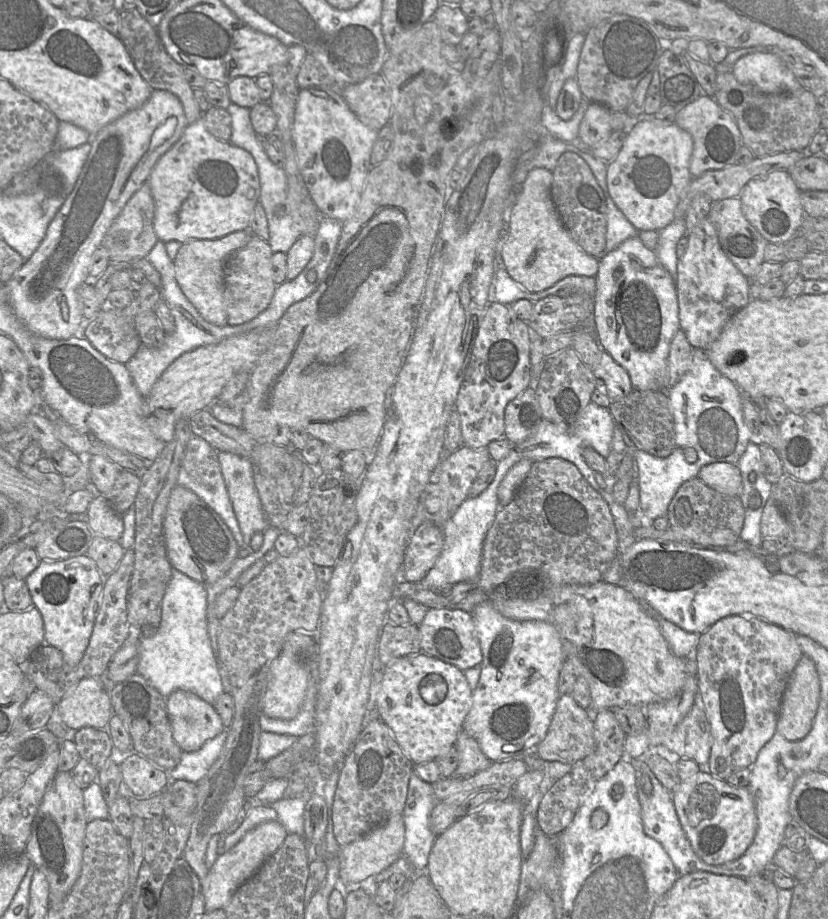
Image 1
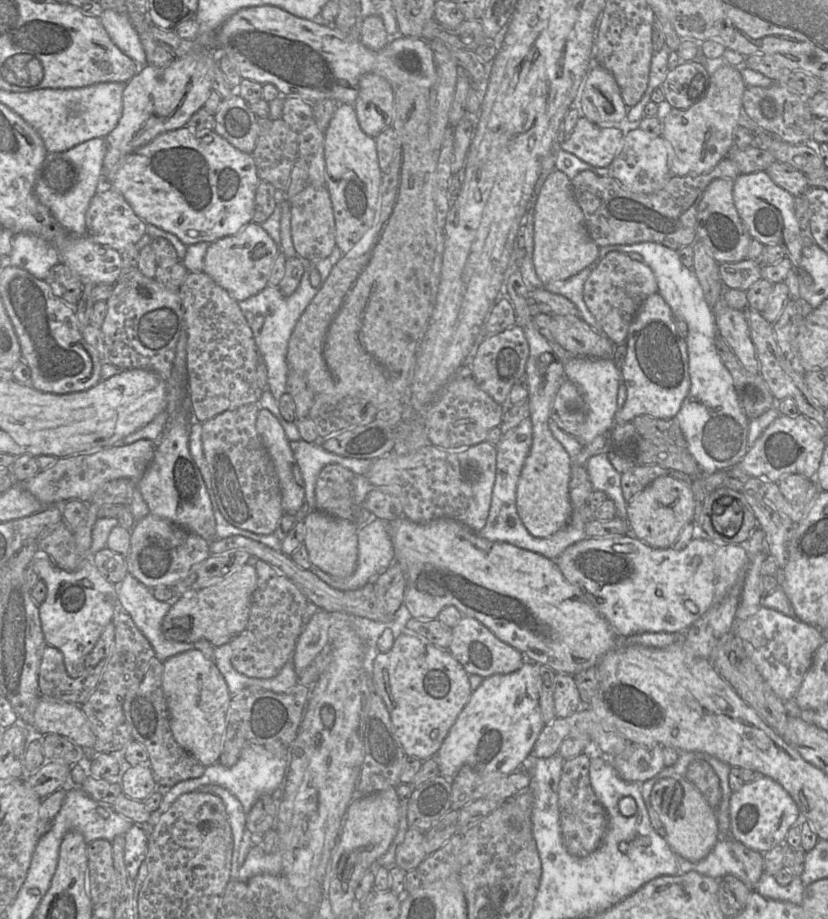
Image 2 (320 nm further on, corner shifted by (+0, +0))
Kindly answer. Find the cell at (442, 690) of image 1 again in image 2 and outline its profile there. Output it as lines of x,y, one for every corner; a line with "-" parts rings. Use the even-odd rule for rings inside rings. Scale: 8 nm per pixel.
403,631
397,636
387,652
376,655
372,664
372,678
389,712
393,733
404,753
421,761
436,755
472,693
469,674
447,649
441,649
409,631

